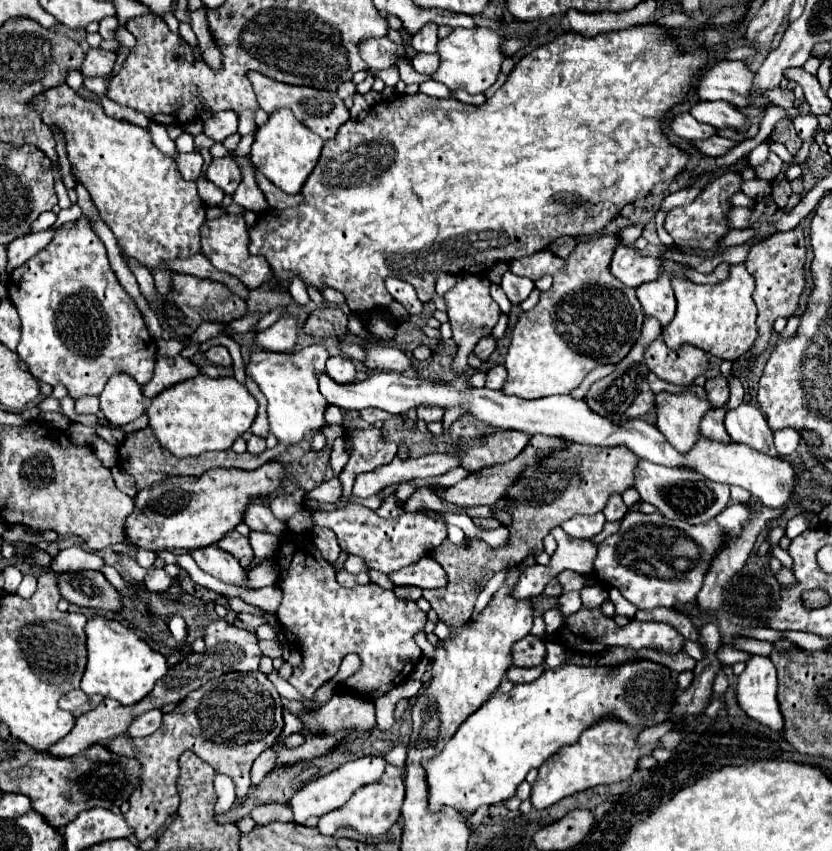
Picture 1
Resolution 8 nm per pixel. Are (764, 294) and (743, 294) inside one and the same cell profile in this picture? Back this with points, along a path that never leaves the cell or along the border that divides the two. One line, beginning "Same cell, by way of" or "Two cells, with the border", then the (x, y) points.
Two cells, with the border (744, 263), (756, 282), (753, 300), (758, 310), (758, 338), (748, 354)

